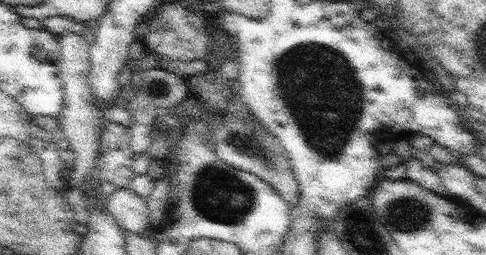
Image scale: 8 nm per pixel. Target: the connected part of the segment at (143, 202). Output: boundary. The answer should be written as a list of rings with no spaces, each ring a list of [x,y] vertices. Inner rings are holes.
[[[116,189],[108,197],[108,210],[116,218],[120,228],[145,235],[152,231],[148,200],[134,189]]]

